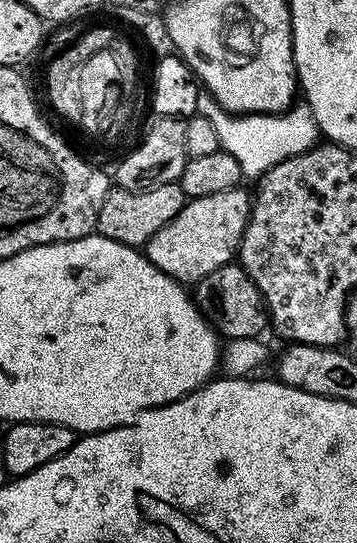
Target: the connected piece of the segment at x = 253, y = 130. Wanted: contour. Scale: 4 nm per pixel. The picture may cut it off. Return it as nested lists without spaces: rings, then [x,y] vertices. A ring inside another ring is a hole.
[[[203,91],[197,99],[197,114],[209,119],[209,123],[217,130],[219,148],[233,155],[233,159],[237,159],[237,167],[241,167],[244,178],[247,179],[262,177],[265,171],[269,171],[277,163],[293,159],[321,141],[319,124],[315,122],[313,111],[306,103],[296,103],[283,113],[236,115],[222,109],[211,98],[210,93]]]

